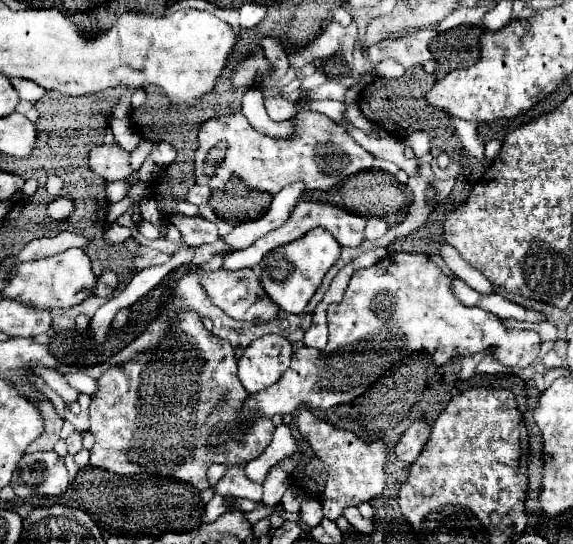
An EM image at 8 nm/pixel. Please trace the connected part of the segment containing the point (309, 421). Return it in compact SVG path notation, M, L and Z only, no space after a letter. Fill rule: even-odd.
M302 407L296 417L300 435L314 449L316 457L328 463L328 483L324 485L322 509L324 517L336 521L342 511L350 505L360 505L362 501L370 501L378 497L386 487L384 463L388 461L388 443L384 441L364 441L354 431L336 429L320 418L316 418L311 409Z

